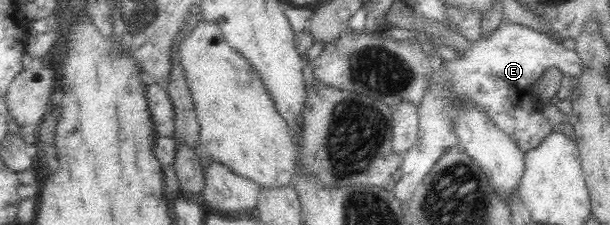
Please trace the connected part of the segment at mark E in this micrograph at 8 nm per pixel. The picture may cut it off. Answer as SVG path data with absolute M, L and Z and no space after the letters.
M504 21L499 23L497 29L489 37L480 36L475 42L471 42L470 47L466 51L460 52L460 57L457 59L444 61L433 77L431 88L418 105L420 118L418 139L402 155L403 160L399 167L402 170L402 176L399 181L394 183L391 189L394 198L400 203L408 203L414 191L417 190L421 181L426 177L426 173L438 161L438 157L446 151L446 147L450 147L450 145L460 146L456 134L452 132L452 126L450 126L454 113L457 108L461 107L459 102L470 102L470 104L480 106L496 124L496 127L511 135L514 143L524 153L538 147L542 140L545 140L546 136L553 132L553 127L540 111L540 106L532 100L532 83L548 68L556 68L562 72L563 76L573 76L574 79L577 79L583 72L583 61L570 44L559 43L548 34Z

